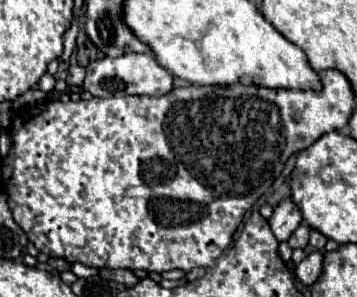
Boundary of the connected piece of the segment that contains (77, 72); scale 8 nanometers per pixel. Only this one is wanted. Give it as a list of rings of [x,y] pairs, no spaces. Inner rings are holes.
[[[70,65],[70,69],[68,69],[68,83],[70,83],[70,85],[82,85],[84,75],[86,75],[86,69],[84,69],[84,67],[80,67],[80,65]]]

